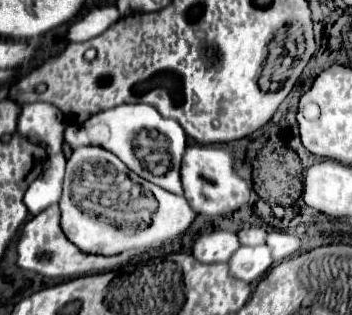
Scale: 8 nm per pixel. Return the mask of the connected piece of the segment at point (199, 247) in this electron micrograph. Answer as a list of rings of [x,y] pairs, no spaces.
[[[211,232],[203,234],[193,244],[193,256],[203,264],[217,264],[217,262],[229,262],[229,258],[235,254],[235,250],[241,246],[235,232]]]

